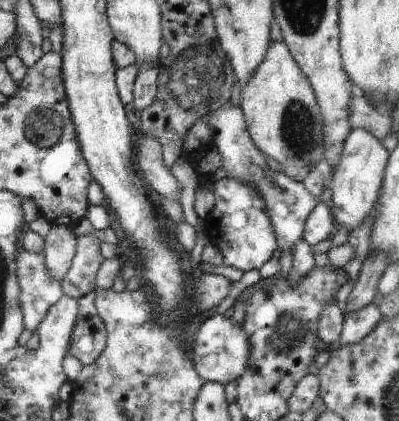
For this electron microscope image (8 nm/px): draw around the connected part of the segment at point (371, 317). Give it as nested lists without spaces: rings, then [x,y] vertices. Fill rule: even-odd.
[[[373,303],[344,315],[344,325],[338,346],[361,342],[382,318],[381,311],[375,308]]]

